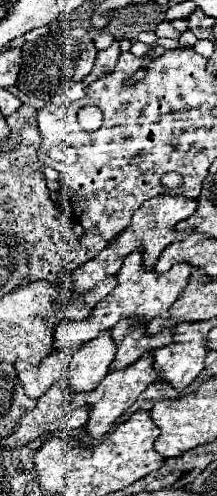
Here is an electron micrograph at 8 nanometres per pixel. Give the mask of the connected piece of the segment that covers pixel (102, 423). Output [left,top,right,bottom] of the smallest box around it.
[71,352,157,438]

